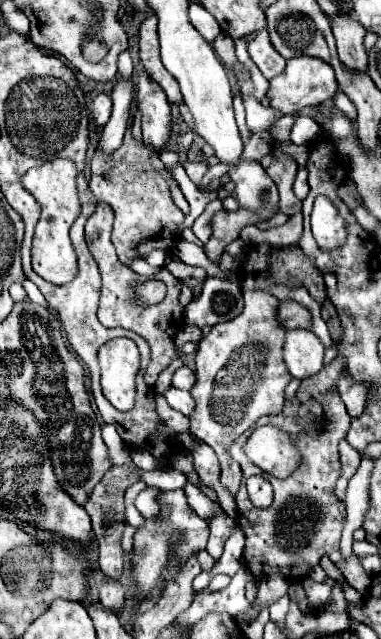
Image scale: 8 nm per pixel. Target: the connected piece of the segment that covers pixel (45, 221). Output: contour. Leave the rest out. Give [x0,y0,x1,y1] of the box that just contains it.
[24,158,80,284]

